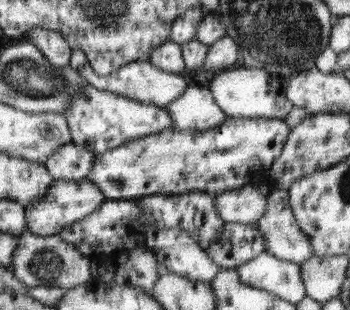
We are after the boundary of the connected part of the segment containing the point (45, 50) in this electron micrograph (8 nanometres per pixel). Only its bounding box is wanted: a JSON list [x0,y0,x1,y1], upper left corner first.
[21,28,73,70]

